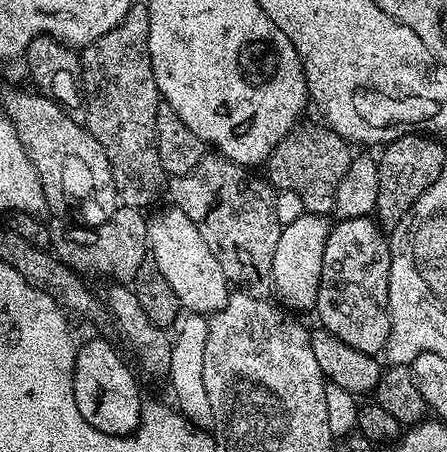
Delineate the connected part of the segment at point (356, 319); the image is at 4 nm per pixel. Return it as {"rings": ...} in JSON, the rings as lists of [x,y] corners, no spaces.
{"rings":[[[371,216],[366,217],[341,217],[328,230],[326,251],[322,251],[322,279],[318,283],[318,299],[314,310],[315,316],[320,316],[319,324],[330,335],[342,339],[346,347],[354,347],[354,351],[362,351],[373,355],[383,354],[388,336],[390,335],[390,315],[388,314],[388,288],[390,287],[390,241],[379,221]]]}

